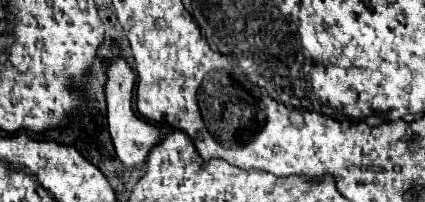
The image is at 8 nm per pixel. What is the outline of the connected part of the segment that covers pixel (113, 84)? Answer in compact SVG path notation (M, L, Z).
M115 58L115 62L107 68L107 82L105 82L105 98L107 98L107 122L109 122L109 134L113 138L115 152L119 160L125 166L141 166L149 154L149 150L159 142L159 130L147 122L143 122L139 116L135 116L131 98L133 98L133 86L135 86L135 74L129 68L129 64L123 58Z

